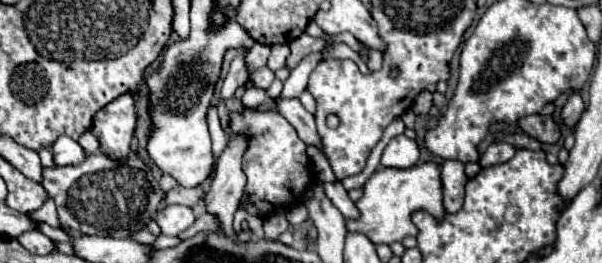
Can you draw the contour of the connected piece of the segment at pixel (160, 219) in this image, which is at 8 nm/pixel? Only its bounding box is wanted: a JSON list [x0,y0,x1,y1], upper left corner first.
[155,206,195,236]

